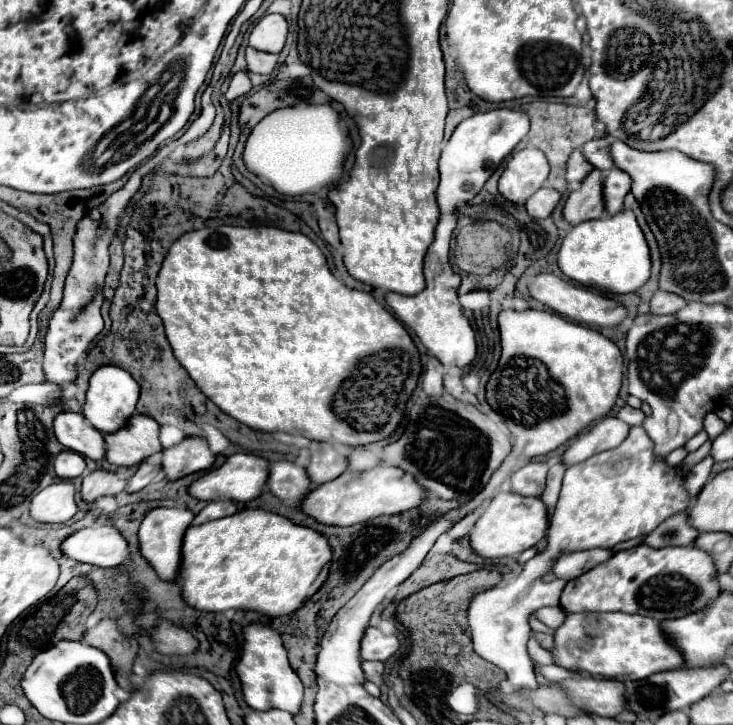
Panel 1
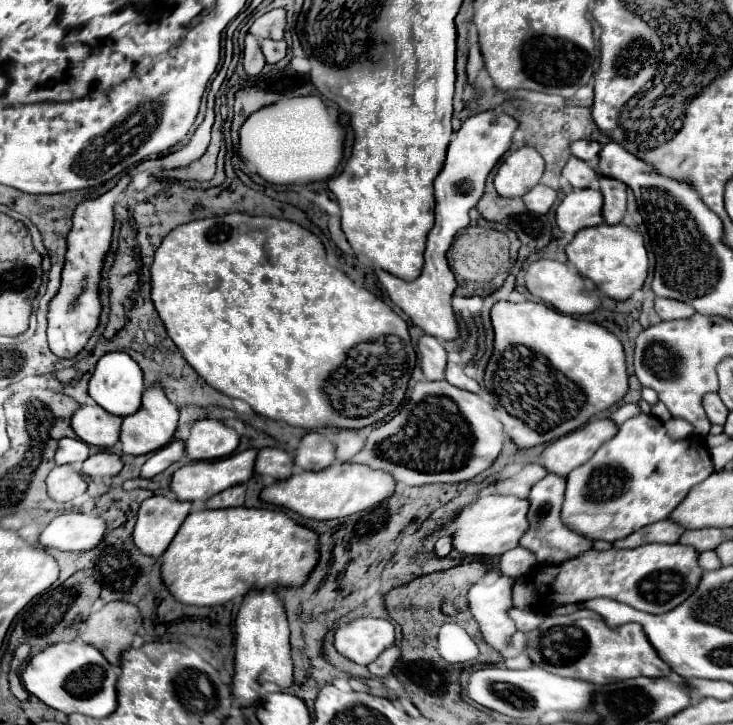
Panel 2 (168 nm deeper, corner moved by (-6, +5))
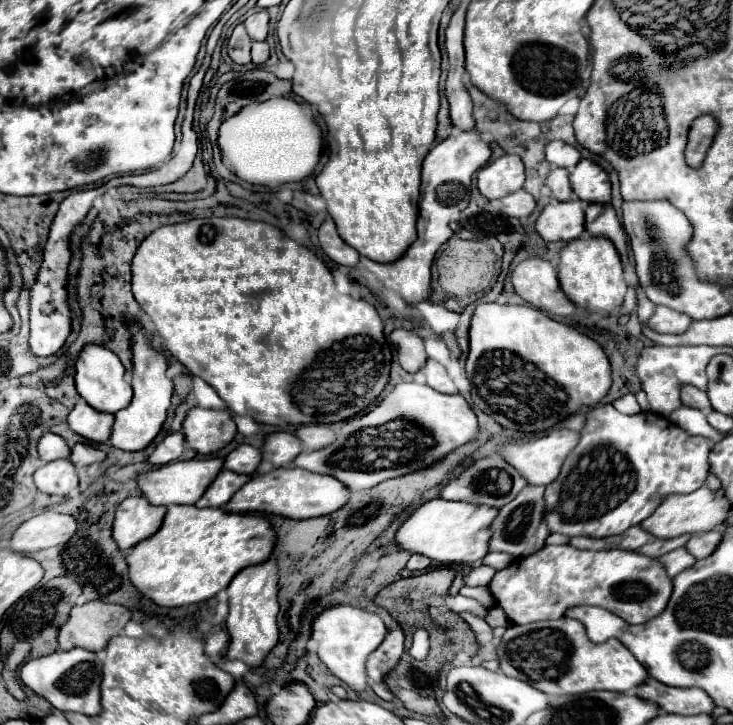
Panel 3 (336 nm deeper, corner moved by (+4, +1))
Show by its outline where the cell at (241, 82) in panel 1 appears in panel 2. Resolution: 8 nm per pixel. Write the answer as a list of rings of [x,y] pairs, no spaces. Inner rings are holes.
[[[253,34],[245,36],[245,48],[243,48],[243,68],[249,76],[257,76],[265,66],[265,56],[259,48],[259,38]]]

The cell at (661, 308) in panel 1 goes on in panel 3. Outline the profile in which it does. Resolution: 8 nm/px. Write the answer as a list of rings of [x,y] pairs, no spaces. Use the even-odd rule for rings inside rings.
[[[657,306],[653,316],[649,318],[647,326],[655,332],[665,332],[665,334],[681,334],[687,330],[687,326],[693,320],[689,320],[687,314],[681,314],[677,310],[671,310],[667,306]]]

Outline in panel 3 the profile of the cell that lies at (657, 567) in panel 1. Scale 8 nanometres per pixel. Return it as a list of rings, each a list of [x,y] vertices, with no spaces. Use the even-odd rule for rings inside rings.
[[[545,546],[541,552],[535,552],[533,556],[527,556],[523,560],[515,560],[509,568],[499,570],[495,578],[491,580],[491,594],[495,596],[497,604],[505,610],[509,620],[513,624],[531,624],[537,620],[555,620],[565,614],[567,608],[573,606],[601,606],[619,618],[623,618],[629,624],[645,624],[647,620],[659,616],[673,592],[673,580],[667,576],[665,566],[639,552],[631,550],[603,550],[603,552],[593,552],[593,550],[577,550],[573,546]]]

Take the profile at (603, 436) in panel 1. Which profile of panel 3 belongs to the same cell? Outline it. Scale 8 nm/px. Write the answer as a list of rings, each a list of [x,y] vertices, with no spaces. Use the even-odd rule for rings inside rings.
[[[557,428],[557,430],[551,430],[549,434],[533,436],[527,441],[520,441],[517,444],[513,444],[513,446],[505,446],[505,448],[501,448],[501,456],[509,464],[513,464],[513,468],[517,468],[517,472],[521,472],[521,476],[525,476],[525,480],[529,484],[547,486],[559,476],[565,458],[577,446],[579,438],[581,438],[581,434],[575,432],[575,430]]]

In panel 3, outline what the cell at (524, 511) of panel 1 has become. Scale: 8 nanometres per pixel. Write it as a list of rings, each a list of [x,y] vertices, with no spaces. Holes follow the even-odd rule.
[[[443,498],[431,500],[415,510],[405,524],[397,530],[397,544],[403,550],[425,554],[431,560],[443,564],[473,564],[481,562],[489,554],[489,540],[491,540],[491,524],[497,518],[499,510],[479,504],[467,502],[449,502]]]

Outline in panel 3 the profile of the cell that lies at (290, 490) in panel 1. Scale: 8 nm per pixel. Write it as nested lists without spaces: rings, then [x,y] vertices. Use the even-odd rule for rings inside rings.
[[[241,444],[225,458],[227,470],[237,472],[237,474],[245,474],[245,476],[257,474],[259,464],[261,464],[261,450],[257,450],[255,446],[249,446],[249,444]]]

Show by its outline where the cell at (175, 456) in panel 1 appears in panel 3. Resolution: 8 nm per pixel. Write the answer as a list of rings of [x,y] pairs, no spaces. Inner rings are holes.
[[[193,408],[183,422],[183,436],[187,446],[201,456],[219,452],[235,438],[235,434],[235,422],[223,410]]]

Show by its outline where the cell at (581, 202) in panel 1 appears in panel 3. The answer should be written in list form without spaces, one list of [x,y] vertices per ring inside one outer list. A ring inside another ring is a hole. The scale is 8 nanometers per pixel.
[[[553,200],[535,224],[539,236],[547,242],[569,242],[585,234],[585,204],[581,200]]]

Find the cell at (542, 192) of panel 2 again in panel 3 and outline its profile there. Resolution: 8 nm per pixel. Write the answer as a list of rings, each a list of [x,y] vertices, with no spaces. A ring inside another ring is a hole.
[[[527,190],[513,192],[501,198],[501,210],[503,214],[513,216],[513,218],[527,218],[535,210],[535,198]]]

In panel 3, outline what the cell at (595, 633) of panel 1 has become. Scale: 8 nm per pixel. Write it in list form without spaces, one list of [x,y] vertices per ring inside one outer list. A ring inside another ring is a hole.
[[[567,616],[549,622],[507,626],[497,654],[501,670],[507,676],[529,680],[529,684],[549,696],[581,694],[591,690],[625,692],[641,686],[649,678],[643,664],[629,652],[629,648],[625,648],[625,644],[615,638],[595,644],[587,638],[585,626]]]

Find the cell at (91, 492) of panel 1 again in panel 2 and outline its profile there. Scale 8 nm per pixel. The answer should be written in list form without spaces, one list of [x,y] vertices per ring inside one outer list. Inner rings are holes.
[[[97,452],[91,454],[83,464],[81,464],[81,472],[87,476],[115,476],[119,470],[123,468],[123,462],[117,454],[113,452]]]

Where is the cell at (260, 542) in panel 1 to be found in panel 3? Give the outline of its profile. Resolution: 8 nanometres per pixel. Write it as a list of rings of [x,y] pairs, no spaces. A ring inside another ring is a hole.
[[[169,506],[157,536],[129,550],[129,578],[157,606],[199,604],[227,588],[243,568],[267,562],[275,544],[277,532],[263,516],[233,514],[223,508]]]

